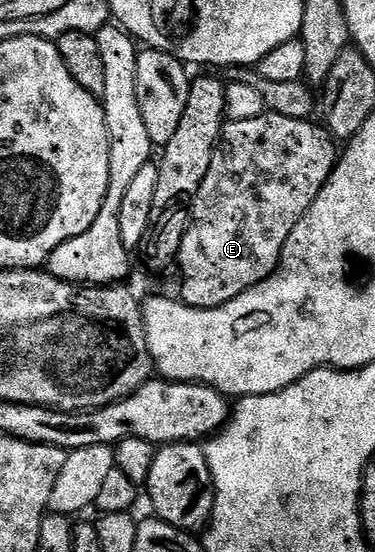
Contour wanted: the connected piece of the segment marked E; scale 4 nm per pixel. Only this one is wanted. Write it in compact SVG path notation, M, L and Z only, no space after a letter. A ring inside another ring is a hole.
M265 111L262 115L258 115L258 119L228 121L225 124L223 131L220 132L219 142L212 156L210 171L206 171L206 179L202 179L202 187L198 187L198 195L192 200L188 230L182 239L182 247L180 248L178 270L180 269L180 277L184 282L180 285L181 294L179 293L179 296L185 305L193 305L196 309L213 309L219 305L225 305L230 299L242 295L247 289L252 289L258 283L265 281L280 266L280 256L286 247L286 239L290 239L290 231L294 231L294 227L303 219L306 211L310 211L314 199L318 199L322 187L331 179L338 160L337 138L333 137L323 124L317 123L315 125L314 122L315 120L312 119L306 121L286 119L286 115Z

